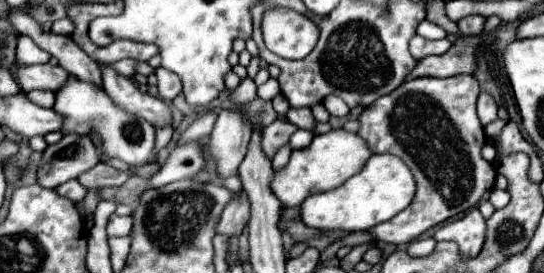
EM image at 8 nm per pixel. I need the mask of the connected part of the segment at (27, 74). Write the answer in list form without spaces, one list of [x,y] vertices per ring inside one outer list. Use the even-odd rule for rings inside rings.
[[[29,65],[17,71],[19,73],[19,85],[23,91],[33,91],[33,89],[49,89],[49,91],[59,91],[61,85],[71,77],[63,67],[55,65]]]

